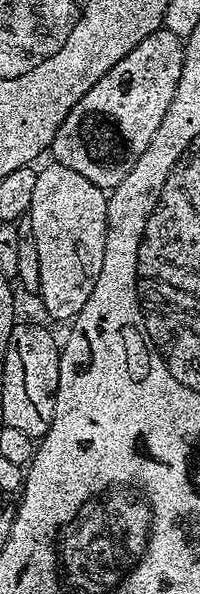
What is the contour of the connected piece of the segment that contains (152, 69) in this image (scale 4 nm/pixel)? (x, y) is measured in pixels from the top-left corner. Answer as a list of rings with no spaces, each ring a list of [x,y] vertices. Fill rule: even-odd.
[[[166,30],[153,33],[123,59],[123,63],[115,71],[110,72],[101,82],[97,82],[73,106],[71,113],[60,126],[55,141],[51,143],[49,152],[54,163],[75,170],[81,178],[87,178],[93,186],[104,190],[114,190],[129,178],[133,166],[149,150],[153,138],[157,134],[165,118],[173,98],[177,94],[177,84],[181,82],[183,69],[184,41],[177,35]]]

